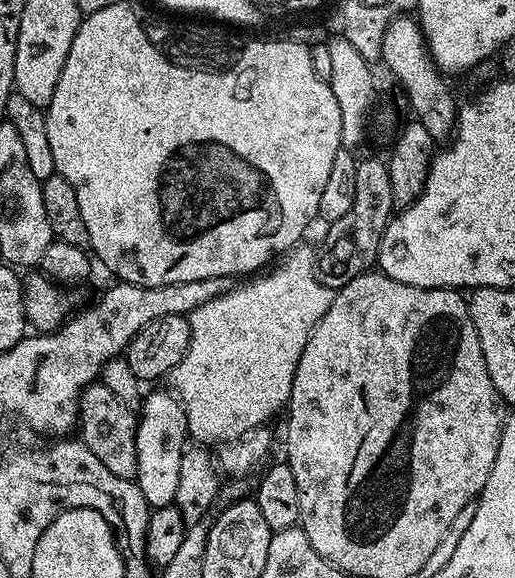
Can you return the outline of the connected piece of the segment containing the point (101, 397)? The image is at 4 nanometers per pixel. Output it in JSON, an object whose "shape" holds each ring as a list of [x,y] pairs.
{"shape":[[[100,380],[87,386],[80,397],[80,421],[78,438],[84,443],[114,476],[135,479],[138,472],[138,452],[136,451],[136,424],[138,418],[133,410],[122,404],[114,392],[106,388]]]}

